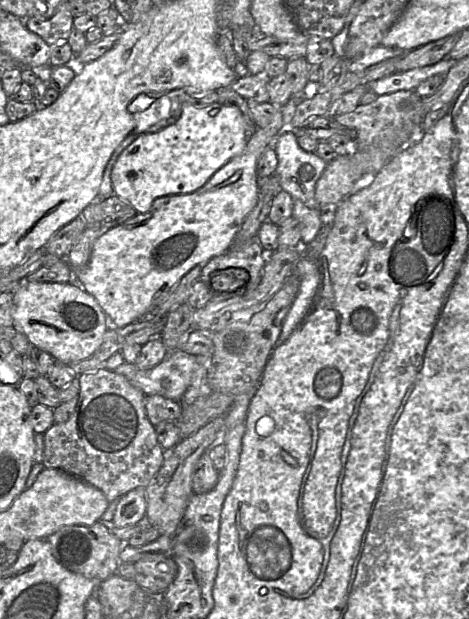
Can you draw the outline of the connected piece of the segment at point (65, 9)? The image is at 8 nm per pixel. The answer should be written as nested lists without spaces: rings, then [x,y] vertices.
[[[68,2],[61,4],[55,14],[49,19],[23,19],[24,25],[30,31],[39,35],[47,44],[54,46],[60,42],[67,42],[73,26],[72,15]]]

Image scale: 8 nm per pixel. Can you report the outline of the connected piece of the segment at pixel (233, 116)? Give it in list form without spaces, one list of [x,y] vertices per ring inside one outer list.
[[[183,103],[181,105],[181,113],[180,116],[173,122],[171,122],[167,127],[161,129],[155,133],[143,133],[140,134],[133,143],[131,143],[118,157],[117,161],[115,162],[112,172],[111,172],[111,181],[113,184],[113,194],[119,196],[124,201],[129,202],[133,208],[137,211],[137,213],[146,213],[152,206],[153,201],[156,198],[167,196],[167,195],[174,195],[174,194],[187,194],[192,193],[202,187],[210,177],[223,165],[229,162],[234,157],[240,155],[247,143],[247,123],[244,119],[244,116],[240,109],[235,106],[229,106],[219,103],[209,104],[202,108],[197,108],[196,106],[190,103]]]

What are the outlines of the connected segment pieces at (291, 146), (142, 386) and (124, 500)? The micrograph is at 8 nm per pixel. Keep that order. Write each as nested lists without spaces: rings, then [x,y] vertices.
[[[292,129],[283,130],[275,139],[273,148],[278,159],[274,174],[279,179],[280,188],[308,208],[321,212],[315,199],[315,185],[327,162],[314,152],[300,148]]]
[[[175,350],[151,370],[141,370],[136,364],[124,362],[114,371],[125,376],[146,396],[160,395],[180,402],[191,383],[197,365],[196,356]]]
[[[145,488],[133,489],[119,498],[113,519],[111,523],[106,524],[112,524],[116,528],[135,525],[146,515],[146,509]]]

